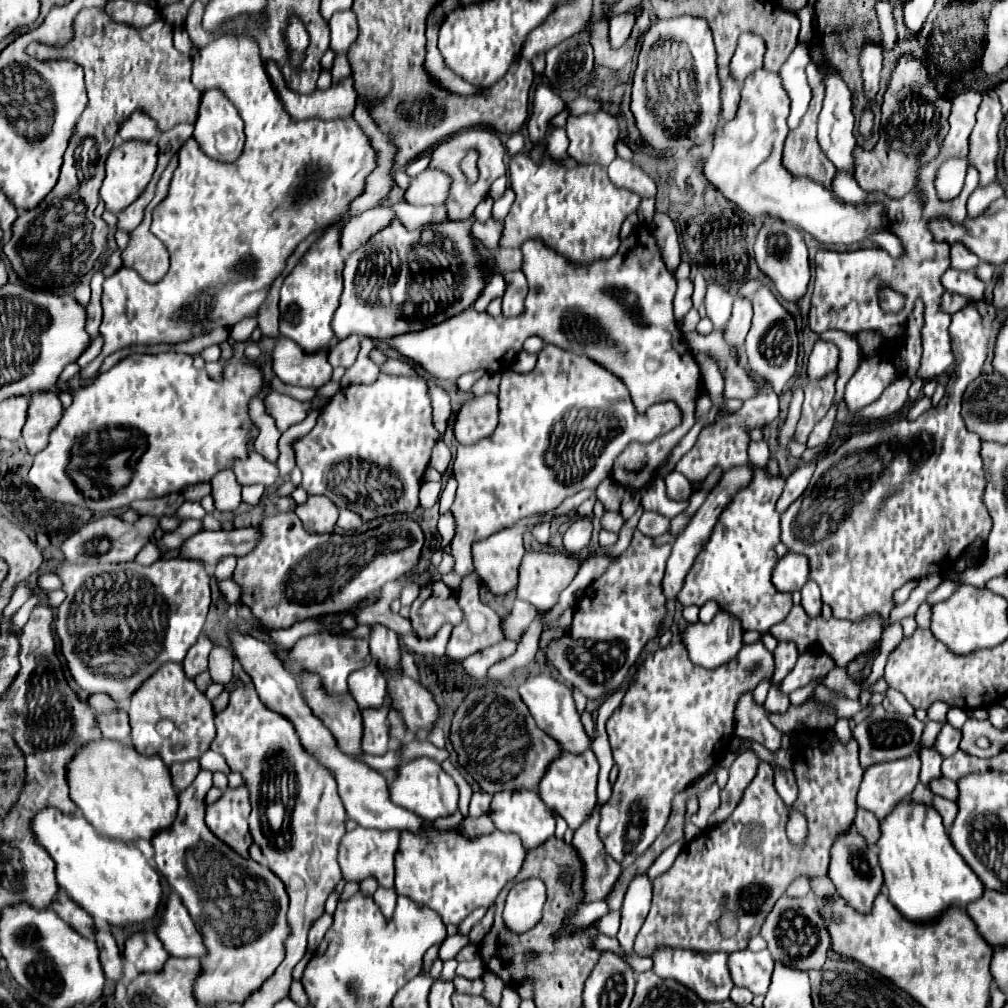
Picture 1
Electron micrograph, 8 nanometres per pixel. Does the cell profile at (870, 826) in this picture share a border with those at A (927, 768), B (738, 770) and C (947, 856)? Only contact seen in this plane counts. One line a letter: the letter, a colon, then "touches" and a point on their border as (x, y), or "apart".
A: apart
B: apart
C: touches (880, 834)

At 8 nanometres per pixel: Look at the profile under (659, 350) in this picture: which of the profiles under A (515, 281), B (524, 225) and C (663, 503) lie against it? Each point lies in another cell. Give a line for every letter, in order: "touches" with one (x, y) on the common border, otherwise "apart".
A: touches (524, 298)
B: touches (563, 256)
C: touches (649, 481)

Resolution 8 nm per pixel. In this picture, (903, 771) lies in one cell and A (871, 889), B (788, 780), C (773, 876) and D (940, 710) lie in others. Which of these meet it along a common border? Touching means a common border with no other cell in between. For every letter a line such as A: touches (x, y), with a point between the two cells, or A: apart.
A: apart
B: apart
C: touches (858, 788)
D: apart

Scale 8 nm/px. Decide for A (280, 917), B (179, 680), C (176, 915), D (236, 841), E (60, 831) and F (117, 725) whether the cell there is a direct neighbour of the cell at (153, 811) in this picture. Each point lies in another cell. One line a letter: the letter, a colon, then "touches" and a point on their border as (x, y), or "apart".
A: touches (173, 821)
B: touches (150, 756)
C: apart
D: apart
E: touches (99, 833)
F: touches (117, 742)

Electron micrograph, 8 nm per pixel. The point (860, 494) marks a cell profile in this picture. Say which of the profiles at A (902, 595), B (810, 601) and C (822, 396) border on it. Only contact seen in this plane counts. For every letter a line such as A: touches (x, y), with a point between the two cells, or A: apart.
A: touches (898, 588)
B: touches (819, 589)
C: apart

